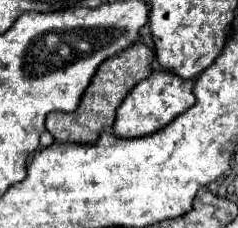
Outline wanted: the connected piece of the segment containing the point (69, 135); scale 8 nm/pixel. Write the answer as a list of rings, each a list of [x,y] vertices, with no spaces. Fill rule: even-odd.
[[[133,43],[125,51],[117,53],[115,57],[109,57],[99,65],[95,71],[89,87],[83,93],[83,99],[79,107],[73,113],[49,113],[47,115],[47,131],[55,137],[55,141],[75,141],[75,143],[89,143],[99,137],[99,133],[109,131],[115,121],[115,109],[121,105],[125,95],[143,79],[147,79],[153,71],[153,59],[155,53],[145,43]]]

